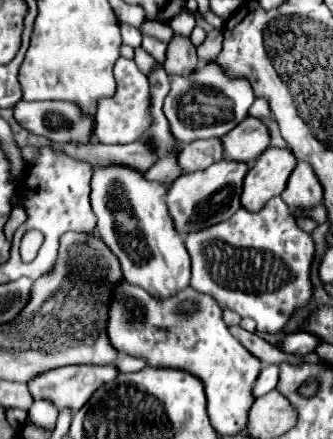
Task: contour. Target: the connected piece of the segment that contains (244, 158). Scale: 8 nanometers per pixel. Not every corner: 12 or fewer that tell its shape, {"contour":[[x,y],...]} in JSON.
{"contour":[[247,116],[223,136],[225,158],[245,164],[271,146],[269,128]]}

